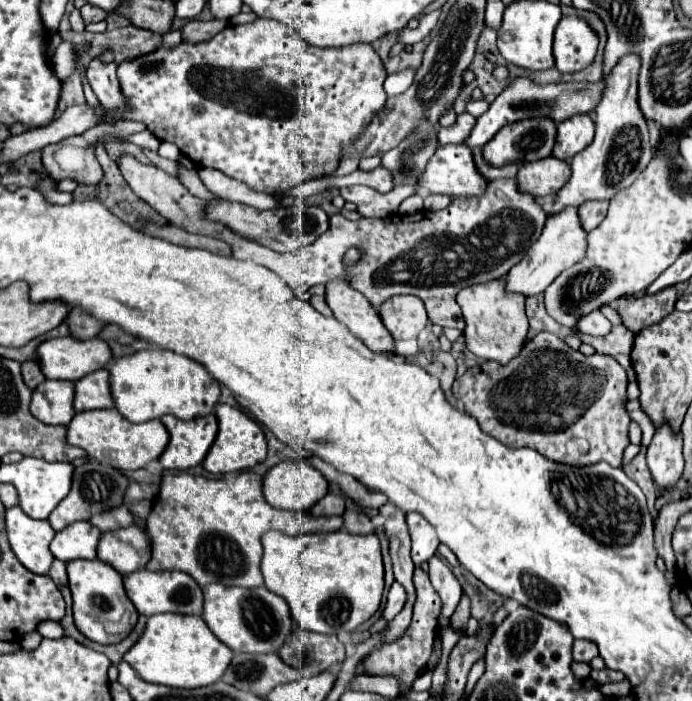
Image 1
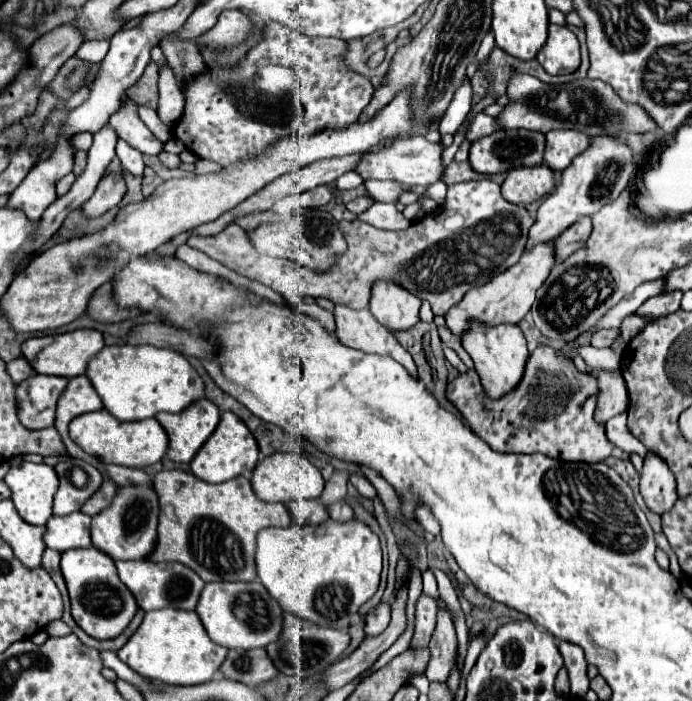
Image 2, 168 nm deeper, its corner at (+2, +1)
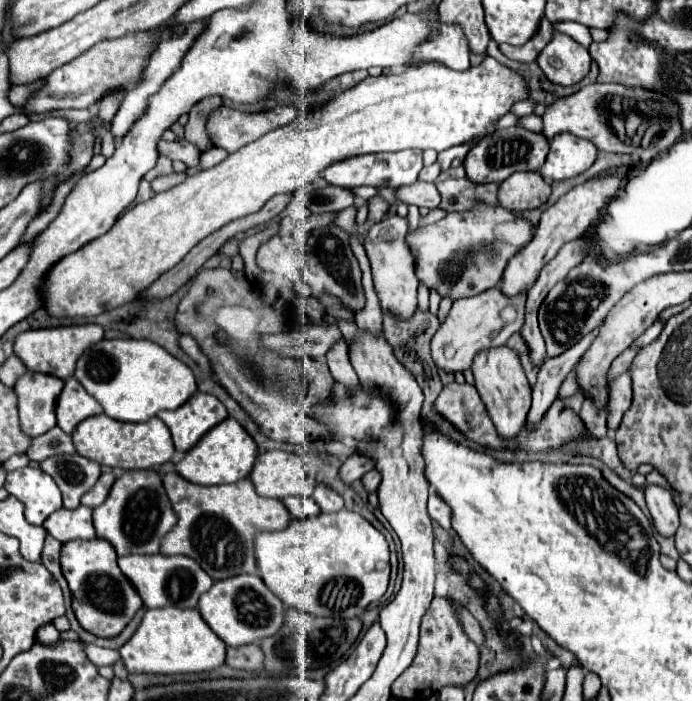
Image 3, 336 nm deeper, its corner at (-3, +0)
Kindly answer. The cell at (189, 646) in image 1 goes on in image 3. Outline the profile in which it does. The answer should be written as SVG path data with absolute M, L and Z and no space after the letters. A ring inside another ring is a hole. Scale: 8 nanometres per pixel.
M156 608L146 610L134 636L120 648L120 656L130 674L198 674L212 672L224 664L226 644L212 634L196 608Z

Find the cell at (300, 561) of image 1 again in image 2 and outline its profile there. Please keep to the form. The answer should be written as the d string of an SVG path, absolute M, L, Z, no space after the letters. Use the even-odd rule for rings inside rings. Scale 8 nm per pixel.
M357 519L331 521L323 525L267 527L257 533L255 565L259 581L281 605L315 625L347 631L349 619L373 597L381 575L379 537Z

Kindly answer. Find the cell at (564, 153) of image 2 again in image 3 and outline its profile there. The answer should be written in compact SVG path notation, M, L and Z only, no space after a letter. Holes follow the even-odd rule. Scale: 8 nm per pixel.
M558 134L550 140L550 152L540 174L550 182L574 178L594 164L596 154L598 148L590 140L572 134Z

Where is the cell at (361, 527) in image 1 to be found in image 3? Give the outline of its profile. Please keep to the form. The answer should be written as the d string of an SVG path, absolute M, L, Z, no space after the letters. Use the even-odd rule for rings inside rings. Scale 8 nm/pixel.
M322 484L316 488L316 492L314 492L312 498L318 502L318 506L322 508L322 512L340 512L344 508L342 496L338 492L322 486Z

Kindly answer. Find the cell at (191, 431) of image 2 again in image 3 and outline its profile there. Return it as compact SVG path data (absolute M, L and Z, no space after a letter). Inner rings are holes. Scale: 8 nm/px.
M196 392L186 404L172 412L160 412L158 418L170 428L178 452L186 454L196 442L228 416L224 404L204 392Z

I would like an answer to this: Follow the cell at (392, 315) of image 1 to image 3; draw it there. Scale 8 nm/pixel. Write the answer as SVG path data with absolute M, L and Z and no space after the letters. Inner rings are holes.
M398 214L386 216L382 222L374 224L364 238L364 248L370 258L372 276L374 276L374 288L382 304L384 314L392 314L398 320L408 320L414 316L418 302L416 302L416 290L418 290L418 278L414 276L414 258L410 254L410 248L404 240L408 232L408 218L402 218Z

